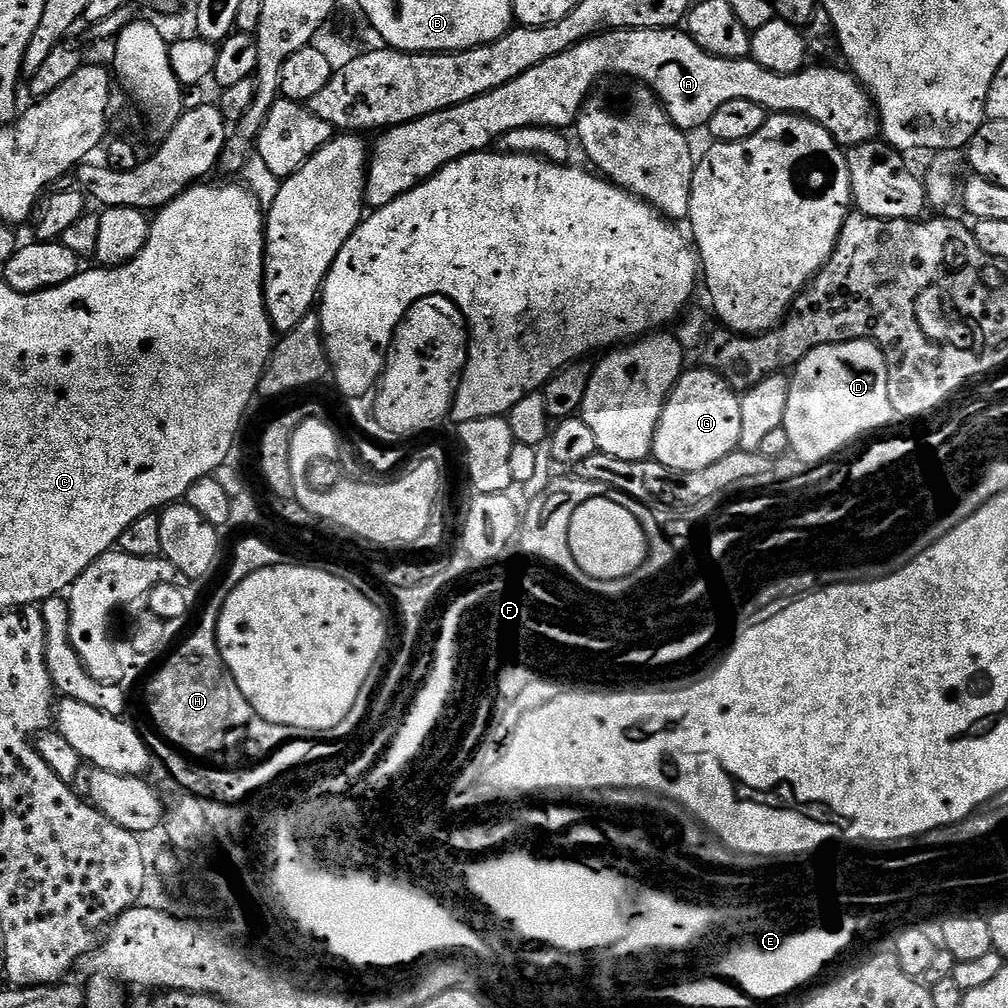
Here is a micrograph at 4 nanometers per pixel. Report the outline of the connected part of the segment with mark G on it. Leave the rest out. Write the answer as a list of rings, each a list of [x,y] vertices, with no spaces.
[[[701,366],[691,372],[685,371],[666,397],[664,409],[658,418],[658,426],[652,443],[652,456],[662,462],[662,466],[670,466],[670,470],[702,470],[718,462],[718,458],[726,458],[726,454],[737,451],[742,434],[742,406],[740,396],[729,386],[723,376],[707,366]]]

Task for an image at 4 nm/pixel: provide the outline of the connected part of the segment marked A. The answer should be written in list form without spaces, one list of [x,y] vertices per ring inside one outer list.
[[[618,28],[605,30],[595,36],[588,37],[581,44],[575,44],[570,50],[558,54],[554,58],[546,58],[546,62],[538,62],[534,70],[526,70],[526,74],[518,74],[514,82],[506,82],[506,86],[498,86],[498,90],[490,90],[490,94],[482,94],[478,98],[470,98],[470,102],[462,102],[458,106],[450,106],[441,112],[426,114],[408,124],[400,124],[397,128],[381,131],[375,137],[376,145],[370,148],[368,162],[368,181],[364,198],[369,209],[375,210],[394,202],[402,194],[414,190],[424,180],[429,180],[442,166],[454,162],[471,152],[482,152],[491,149],[502,134],[510,130],[522,130],[526,126],[542,126],[543,128],[558,128],[568,130],[580,118],[584,102],[592,95],[594,89],[605,78],[631,78],[652,89],[652,93],[660,99],[660,104],[666,114],[685,134],[692,134],[695,128],[703,129],[714,118],[714,110],[726,102],[749,100],[758,102],[769,114],[789,112],[792,116],[804,116],[813,120],[818,126],[826,129],[841,146],[865,144],[881,135],[880,118],[876,111],[868,89],[843,67],[820,66],[811,68],[805,66],[794,74],[774,74],[774,70],[766,70],[766,66],[758,66],[750,58],[731,60],[710,54],[694,42],[687,31],[680,28],[655,28],[654,30],[634,30],[633,28]]]

